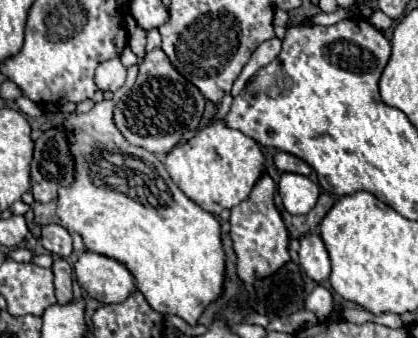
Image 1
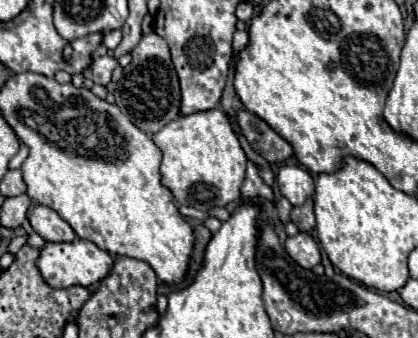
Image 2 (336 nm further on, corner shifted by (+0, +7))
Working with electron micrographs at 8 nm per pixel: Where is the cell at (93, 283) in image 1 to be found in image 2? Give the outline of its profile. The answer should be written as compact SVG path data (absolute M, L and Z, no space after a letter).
M76 239L72 243L50 243L48 241L40 249L40 255L36 259L36 267L42 275L42 279L54 289L72 287L72 285L90 287L90 285L100 283L108 275L108 269L112 269L112 261L114 261L114 257L110 253L98 249L88 239Z

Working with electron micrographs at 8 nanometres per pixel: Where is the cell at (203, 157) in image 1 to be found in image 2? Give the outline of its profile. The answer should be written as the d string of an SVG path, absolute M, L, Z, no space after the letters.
M210 109L178 117L154 133L154 143L162 151L162 185L170 189L176 203L206 211L212 207L226 207L240 199L248 159L224 111Z

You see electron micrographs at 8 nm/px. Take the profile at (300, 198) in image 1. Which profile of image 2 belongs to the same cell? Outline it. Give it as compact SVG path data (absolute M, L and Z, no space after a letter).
M284 165L278 171L278 187L282 195L292 205L302 205L310 195L314 195L314 179L312 175L300 165Z

